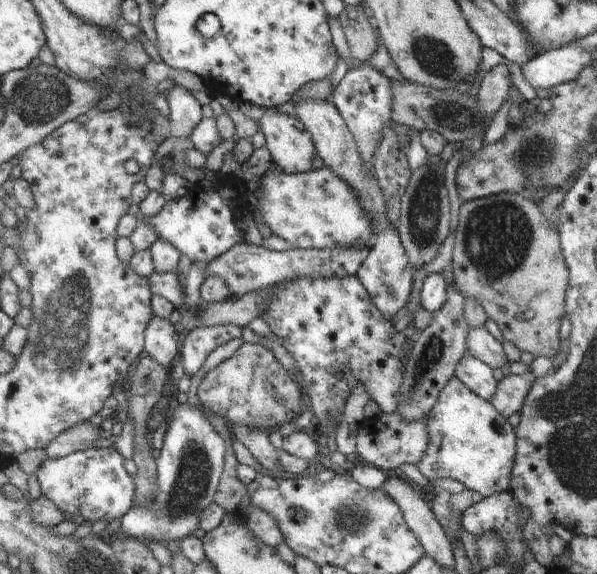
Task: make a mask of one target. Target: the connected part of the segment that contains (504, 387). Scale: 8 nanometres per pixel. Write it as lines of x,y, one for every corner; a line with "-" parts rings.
507,374
497,381
496,391
488,400
498,413
506,419
515,411
520,411
524,398
531,388
532,374

